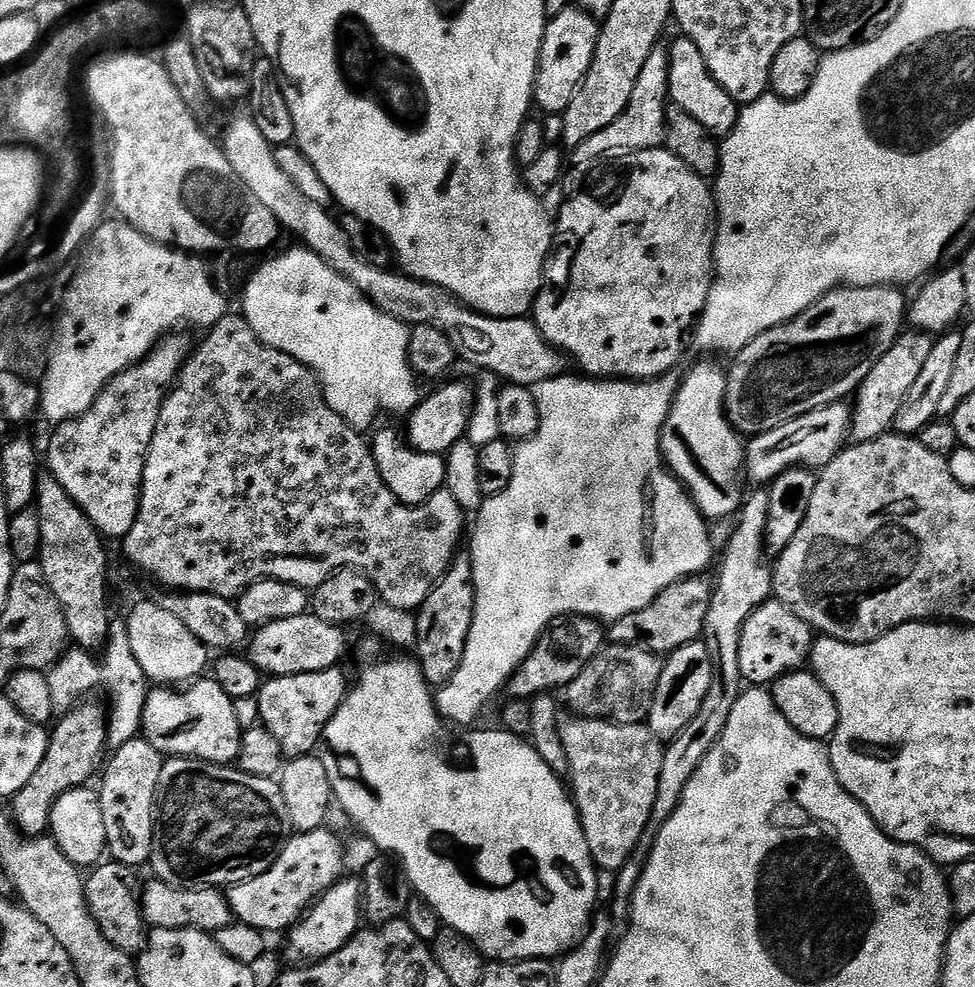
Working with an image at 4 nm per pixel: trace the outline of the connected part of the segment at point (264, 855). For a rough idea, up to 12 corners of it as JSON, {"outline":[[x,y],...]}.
{"outline":[[168,758],[155,879],[266,874],[292,823],[275,779]]}

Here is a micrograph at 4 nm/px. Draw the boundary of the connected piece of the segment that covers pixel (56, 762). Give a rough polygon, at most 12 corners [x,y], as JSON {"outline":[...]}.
{"outline":[[77,704],[10,801],[25,837],[45,835],[56,800],[105,759],[110,712]]}

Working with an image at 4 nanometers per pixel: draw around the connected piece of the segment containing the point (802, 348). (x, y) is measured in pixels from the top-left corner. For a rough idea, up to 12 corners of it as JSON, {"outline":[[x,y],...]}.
{"outline":[[841,286],[727,369],[766,434],[851,397],[906,328],[899,287]]}

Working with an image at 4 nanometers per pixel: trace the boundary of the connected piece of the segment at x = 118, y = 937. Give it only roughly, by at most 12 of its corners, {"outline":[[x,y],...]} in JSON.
{"outline":[[101,863],[84,893],[98,930],[127,956],[149,929],[133,869]]}

